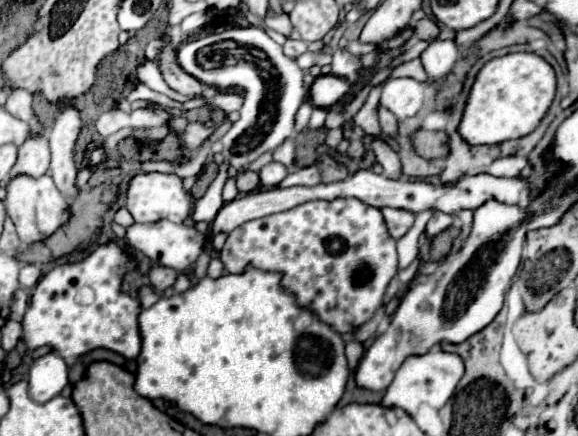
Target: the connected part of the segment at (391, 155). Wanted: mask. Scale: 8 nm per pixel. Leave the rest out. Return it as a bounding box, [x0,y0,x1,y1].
[370,137,400,177]

